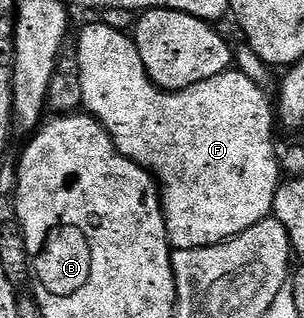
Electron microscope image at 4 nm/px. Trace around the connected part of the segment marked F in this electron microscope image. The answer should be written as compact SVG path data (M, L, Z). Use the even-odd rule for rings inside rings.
M102 23L87 25L80 31L77 56L84 95L82 108L102 123L121 155L142 169L148 169L161 186L163 214L172 250L218 245L232 236L231 221L254 223L272 216L281 176L279 161L275 158L277 117L264 86L253 83L249 75L228 71L213 75L213 79L198 81L188 89L160 89L149 79L134 40L126 32Z

